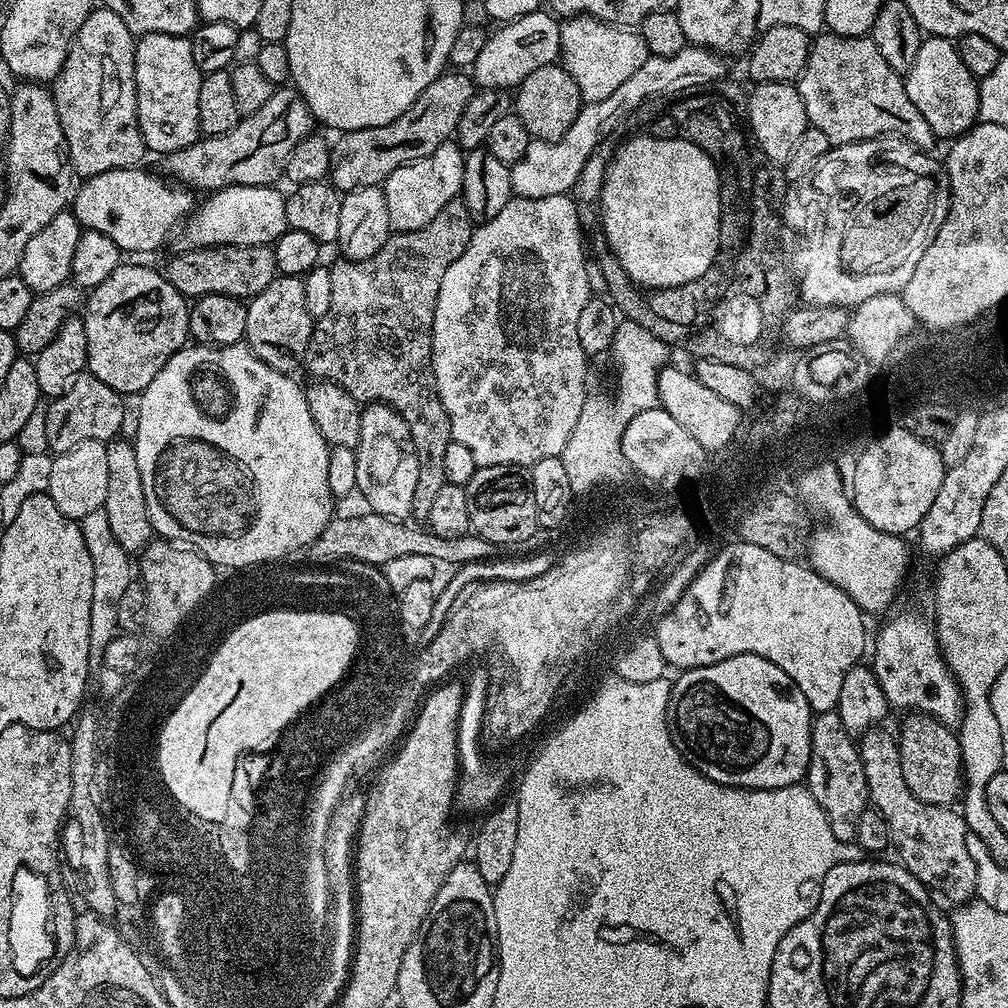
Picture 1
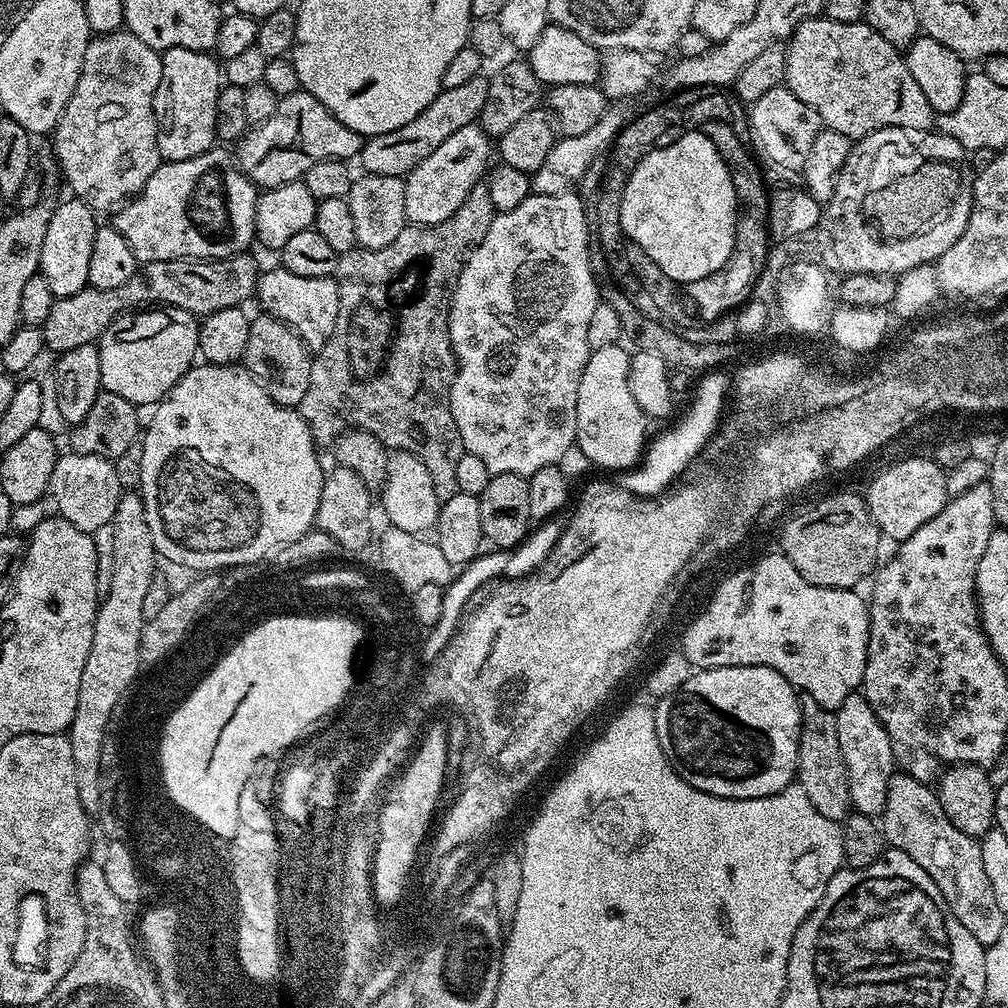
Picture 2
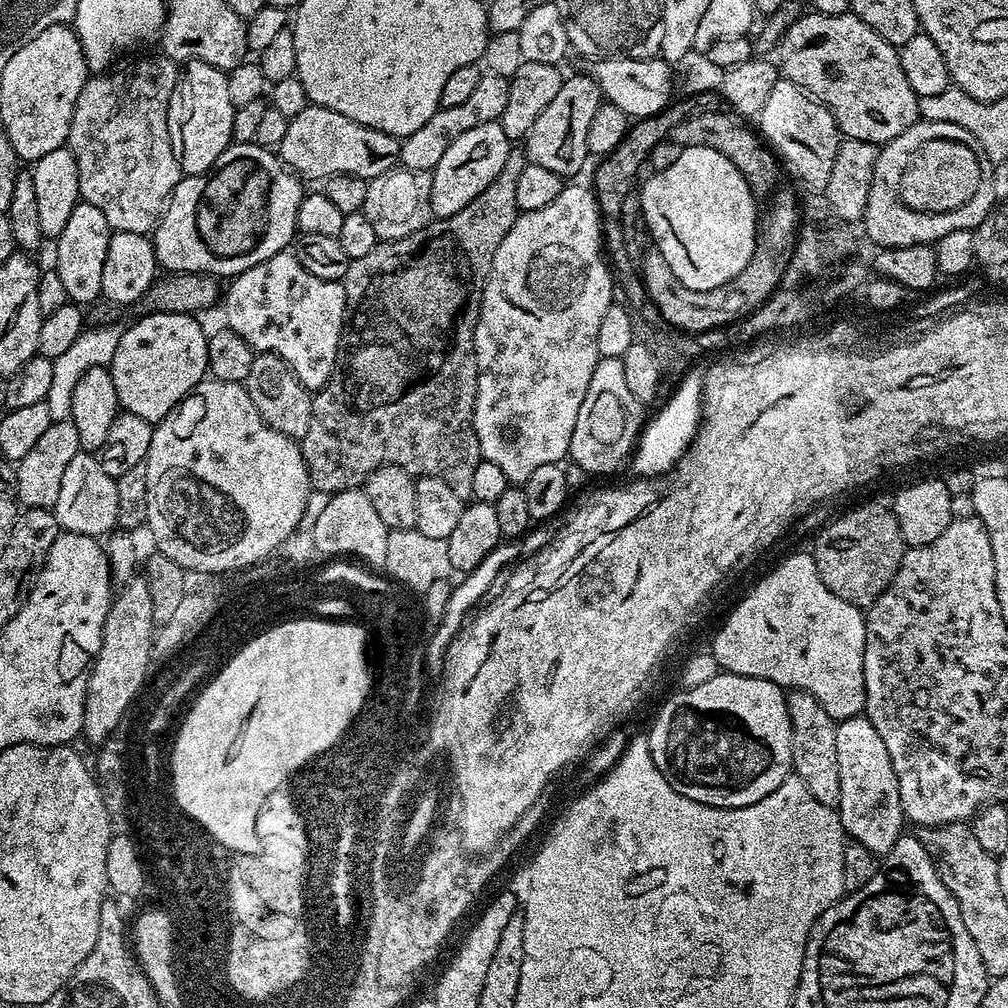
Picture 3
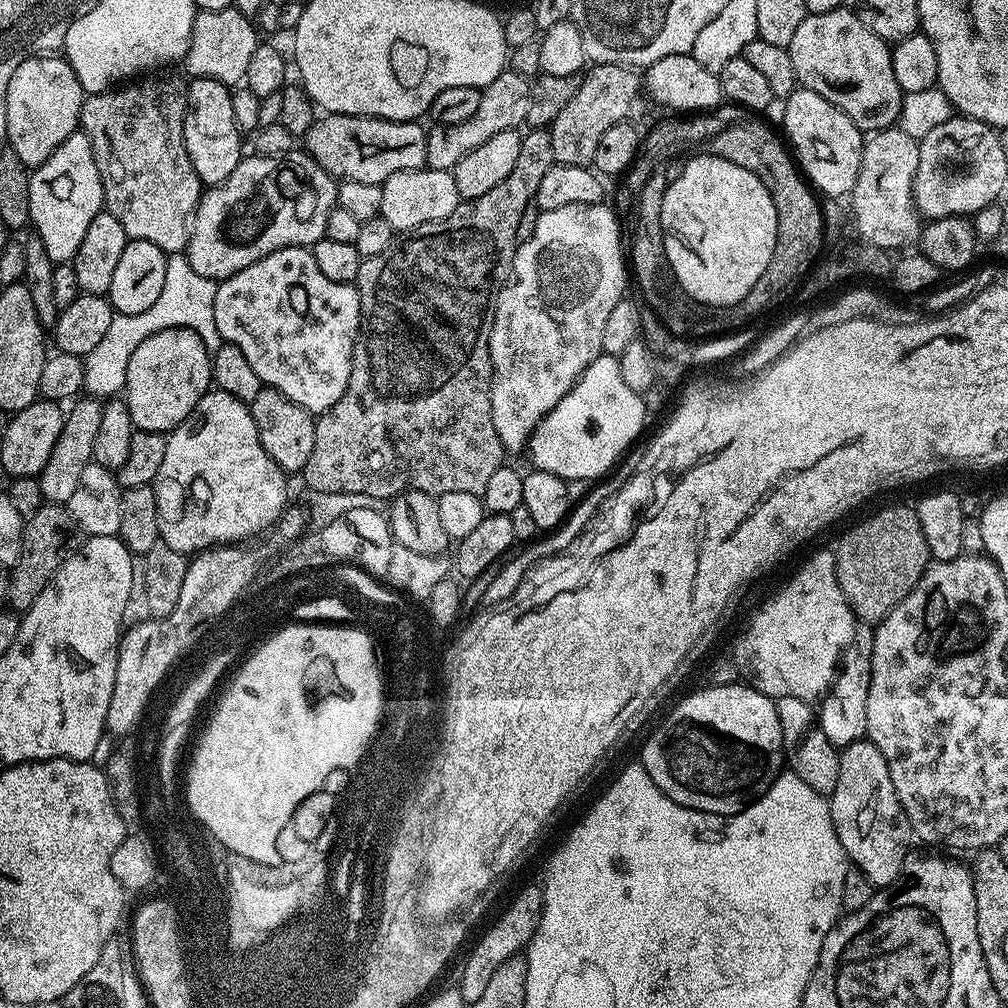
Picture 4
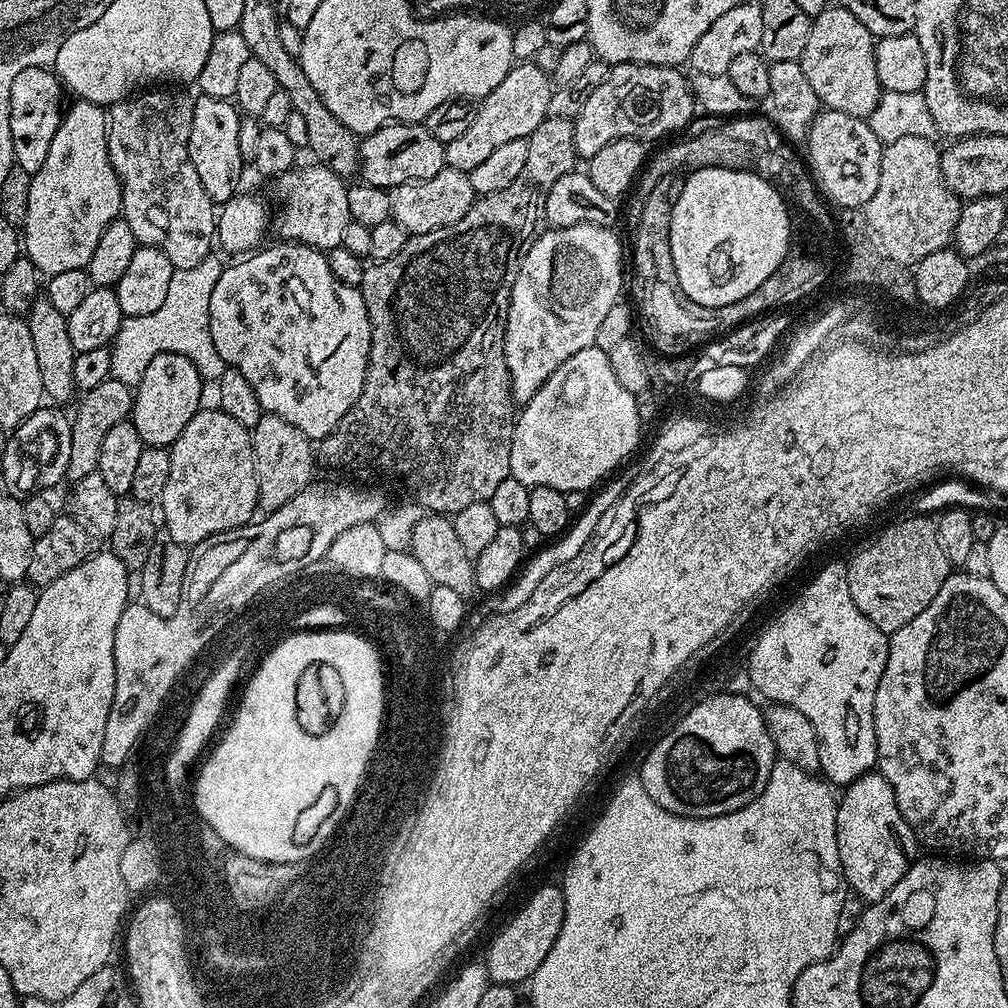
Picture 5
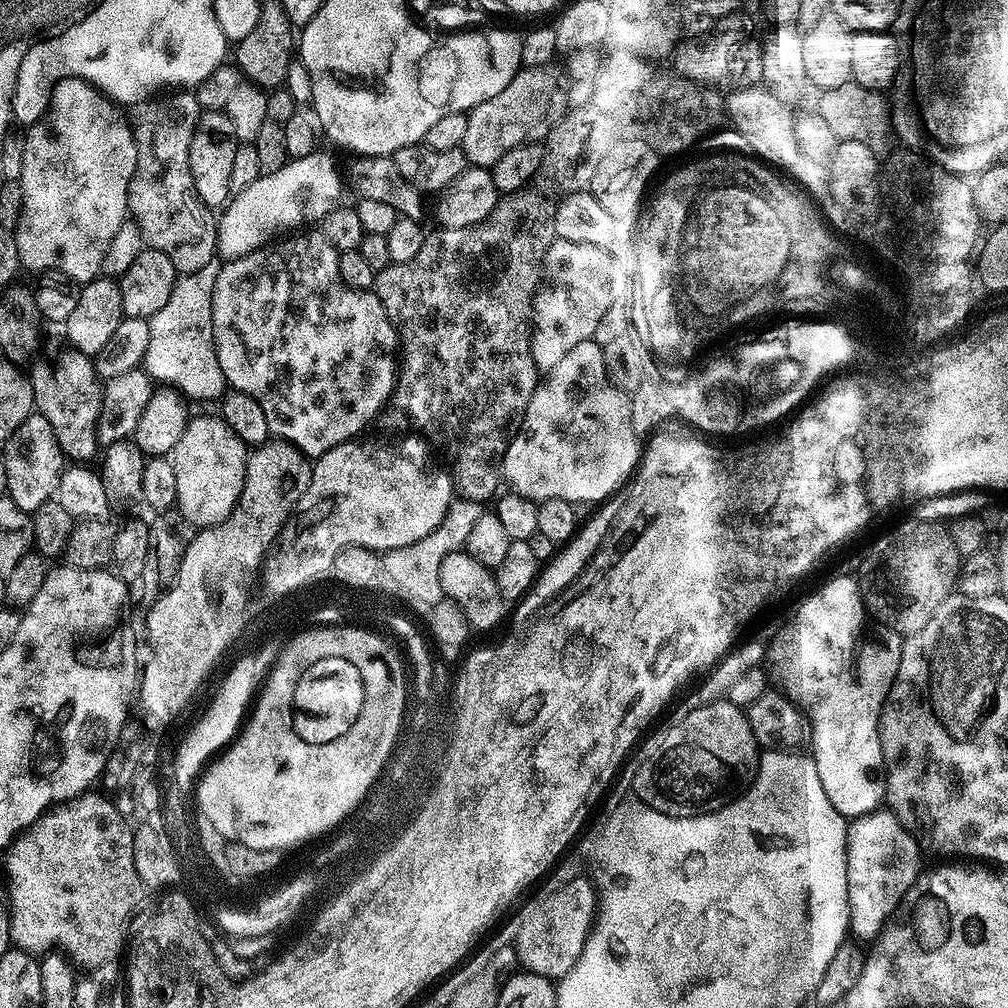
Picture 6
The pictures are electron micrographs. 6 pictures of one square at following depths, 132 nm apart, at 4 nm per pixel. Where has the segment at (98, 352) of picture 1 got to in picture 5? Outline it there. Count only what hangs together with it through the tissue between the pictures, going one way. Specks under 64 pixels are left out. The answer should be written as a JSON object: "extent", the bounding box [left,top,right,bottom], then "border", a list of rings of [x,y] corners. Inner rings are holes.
{"extent":[130,352,205,448],"border":[[[162,352],[150,358],[146,372],[134,386],[132,415],[130,417],[138,438],[146,446],[168,448],[186,430],[186,422],[201,411],[205,381],[201,380],[194,362],[177,352]]]}

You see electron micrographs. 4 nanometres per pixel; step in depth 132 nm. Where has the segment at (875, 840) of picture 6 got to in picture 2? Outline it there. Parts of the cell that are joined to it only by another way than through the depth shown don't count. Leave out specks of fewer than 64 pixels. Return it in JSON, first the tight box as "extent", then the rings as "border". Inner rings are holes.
{"extent":[835,691,894,817],"border":[[[859,691],[850,693],[842,702],[842,706],[835,709],[835,714],[838,750],[842,750],[842,762],[846,766],[851,807],[862,815],[879,817],[886,802],[888,779],[894,774],[890,738],[882,722],[874,714],[870,702]]]}

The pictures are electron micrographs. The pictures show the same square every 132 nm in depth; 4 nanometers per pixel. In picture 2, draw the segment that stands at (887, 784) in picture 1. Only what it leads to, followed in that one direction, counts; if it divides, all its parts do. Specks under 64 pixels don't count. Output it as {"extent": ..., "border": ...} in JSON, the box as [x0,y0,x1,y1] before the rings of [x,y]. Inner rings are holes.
{"extent":[878,774,1006,944],"border":[[[903,774],[889,777],[886,802],[879,814],[878,825],[888,848],[910,854],[910,858],[934,878],[934,886],[938,886],[954,918],[958,918],[980,944],[993,944],[1003,934],[1006,918],[1002,906],[998,906],[998,898],[994,898],[994,886],[990,886],[990,878],[986,878],[979,839],[962,834],[962,830],[946,818],[946,810],[942,810],[935,791],[925,781]]]}

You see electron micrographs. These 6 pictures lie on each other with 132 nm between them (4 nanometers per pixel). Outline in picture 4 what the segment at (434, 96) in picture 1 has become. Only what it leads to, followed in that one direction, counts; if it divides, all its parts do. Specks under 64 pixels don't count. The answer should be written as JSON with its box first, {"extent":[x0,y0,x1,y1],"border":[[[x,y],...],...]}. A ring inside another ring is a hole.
{"extent":[427,70,530,170],"border":[[[505,70],[494,78],[480,94],[478,111],[466,122],[457,124],[442,124],[427,129],[428,134],[428,162],[427,167],[434,170],[451,170],[470,150],[482,146],[494,138],[494,134],[502,134],[502,130],[519,129],[525,123],[530,95],[530,84],[525,77],[513,70]]]}

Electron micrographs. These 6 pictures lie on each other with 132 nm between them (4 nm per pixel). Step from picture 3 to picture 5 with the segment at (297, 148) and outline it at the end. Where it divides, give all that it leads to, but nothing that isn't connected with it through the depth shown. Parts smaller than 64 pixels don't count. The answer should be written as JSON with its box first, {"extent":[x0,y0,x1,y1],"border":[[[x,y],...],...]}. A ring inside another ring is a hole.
{"extent":[358,122,446,189],"border":[[[393,122],[367,133],[359,141],[358,176],[363,183],[379,188],[394,189],[411,180],[434,178],[446,166],[444,146],[430,134],[424,122]]]}

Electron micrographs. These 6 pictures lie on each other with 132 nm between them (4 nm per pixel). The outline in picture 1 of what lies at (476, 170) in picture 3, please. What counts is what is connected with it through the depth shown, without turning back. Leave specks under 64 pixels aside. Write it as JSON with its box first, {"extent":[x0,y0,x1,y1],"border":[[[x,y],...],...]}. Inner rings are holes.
{"extent":[382,142,465,232],"border":[[[449,142],[438,146],[434,154],[426,158],[418,158],[406,166],[398,166],[394,174],[384,179],[382,185],[386,200],[386,214],[390,220],[392,232],[409,232],[424,228],[446,202],[460,196],[462,174],[464,173],[465,153],[456,142]]]}

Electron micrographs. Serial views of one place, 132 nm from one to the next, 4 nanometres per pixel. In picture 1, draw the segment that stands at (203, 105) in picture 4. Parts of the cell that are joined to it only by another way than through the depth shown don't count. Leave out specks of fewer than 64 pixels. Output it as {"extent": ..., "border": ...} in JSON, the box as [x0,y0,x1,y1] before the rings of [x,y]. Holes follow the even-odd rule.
{"extent":[136,33,202,153],"border":[[[146,33],[136,41],[136,121],[144,133],[144,147],[149,153],[182,150],[201,139],[198,122],[198,90],[202,73],[194,62],[192,41],[187,35]]]}

